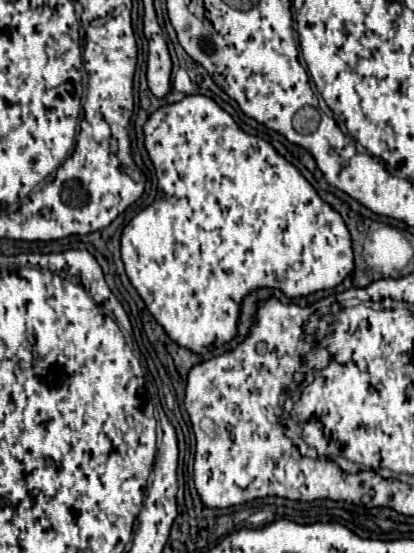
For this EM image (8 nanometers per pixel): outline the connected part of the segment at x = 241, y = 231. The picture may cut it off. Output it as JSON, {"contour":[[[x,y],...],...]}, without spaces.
{"contour":[[[186,96],[176,104],[158,108],[148,122],[144,124],[144,144],[148,150],[148,156],[156,168],[158,176],[158,190],[164,192],[166,200],[154,202],[150,208],[144,208],[138,216],[132,218],[132,222],[122,232],[122,262],[126,266],[126,274],[132,282],[132,286],[138,290],[142,300],[146,302],[146,308],[152,312],[152,316],[162,324],[166,334],[184,348],[190,348],[198,354],[202,354],[208,344],[212,342],[226,342],[226,338],[234,338],[236,334],[236,320],[238,320],[238,306],[244,294],[248,294],[254,288],[280,288],[288,298],[296,296],[308,296],[316,290],[326,290],[338,286],[354,268],[354,256],[352,256],[352,240],[350,232],[346,230],[340,214],[326,206],[322,198],[316,194],[316,190],[304,180],[304,176],[286,162],[276,150],[256,136],[250,136],[238,128],[238,124],[232,120],[228,112],[224,112],[212,98],[206,96]]]}

